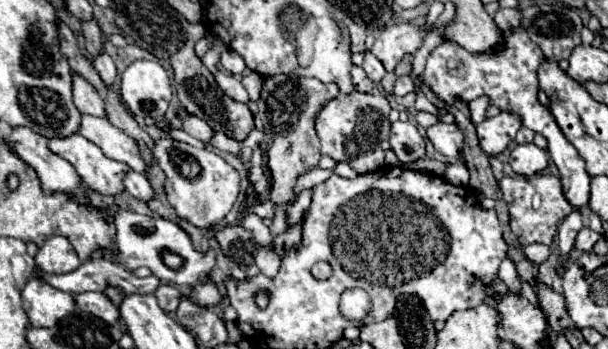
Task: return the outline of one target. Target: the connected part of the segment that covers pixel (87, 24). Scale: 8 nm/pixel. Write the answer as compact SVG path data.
M90 19L90 21L82 21L82 31L84 31L84 37L86 37L86 49L90 55L98 55L100 51L100 27L96 23L96 19Z

